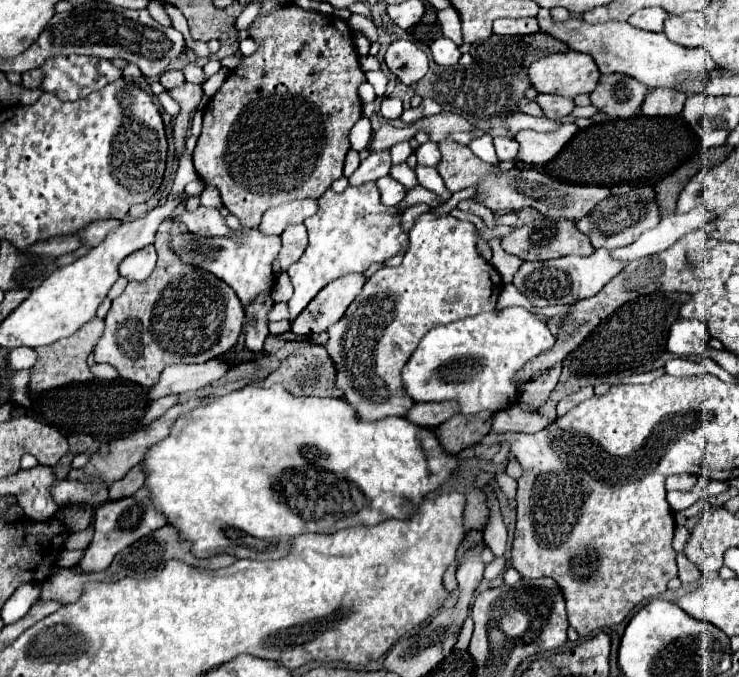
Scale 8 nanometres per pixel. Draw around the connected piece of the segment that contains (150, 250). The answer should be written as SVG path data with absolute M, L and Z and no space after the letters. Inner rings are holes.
M148 245L135 251L135 253L131 253L129 257L125 257L125 261L121 261L119 275L125 277L129 282L141 282L151 275L155 265L156 250L154 245Z

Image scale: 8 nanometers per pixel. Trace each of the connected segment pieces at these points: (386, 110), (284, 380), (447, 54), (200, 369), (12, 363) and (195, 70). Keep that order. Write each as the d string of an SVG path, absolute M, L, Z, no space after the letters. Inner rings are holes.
M385 97L381 103L381 113L385 119L399 119L403 113L403 105L401 99L397 97Z
M303 343L291 357L287 357L279 365L277 371L273 371L265 379L265 387L273 385L273 383L281 383L295 397L301 397L301 395L305 395L305 397L343 397L343 391L337 387L335 377L337 377L337 369L333 365L333 359L325 351L325 347L313 345L313 343Z
M441 37L437 41L431 43L431 53L433 53L433 59L437 65L455 65L461 57L457 45L447 39L447 37Z
M213 359L201 365L171 365L161 373L161 383L149 389L149 397L159 399L171 393L199 391L205 385L219 381L229 369L231 369L231 363L223 359Z
M19 347L19 349L13 349L9 353L9 369L11 371L19 371L19 369L31 369L33 363L35 363L37 355L33 349L27 349L27 347ZM29 355L29 359L27 359ZM33 357L33 359L31 359Z
M187 65L187 67L183 69L183 73L185 73L185 81L187 81L187 83L195 83L195 85L203 85L203 83L205 83L205 73L203 73L203 69L197 67L197 65Z

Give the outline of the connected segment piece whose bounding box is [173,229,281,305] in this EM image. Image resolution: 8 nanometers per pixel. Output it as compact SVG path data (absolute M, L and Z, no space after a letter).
M257 229L239 233L239 237L243 241L235 241L233 237L199 237L199 235L181 233L181 235L173 237L173 249L189 265L201 267L201 269L217 275L219 279L225 279L225 283L229 283L229 287L233 287L233 291L237 293L241 303L247 305L261 291L271 287L271 279L273 279L271 263L279 253L281 241L279 241L279 237L261 235Z

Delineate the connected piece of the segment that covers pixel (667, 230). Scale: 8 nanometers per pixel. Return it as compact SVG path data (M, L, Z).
M697 207L683 215L675 213L669 217L663 217L657 227L645 231L635 243L613 249L611 255L621 261L635 261L635 259L641 259L647 255L661 253L661 251L669 249L673 243L677 243L681 237L685 237L687 233L691 233L695 229L703 229L711 221L715 221L715 215L711 211L707 211L705 207Z

